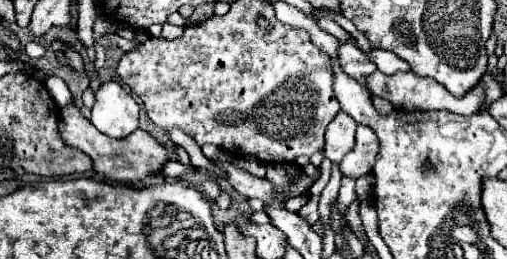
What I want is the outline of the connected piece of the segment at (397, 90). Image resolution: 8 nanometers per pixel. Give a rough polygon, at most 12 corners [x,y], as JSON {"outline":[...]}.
{"outline":[[413,71],[367,77],[367,91],[405,111],[473,115],[483,85],[457,99]]}

